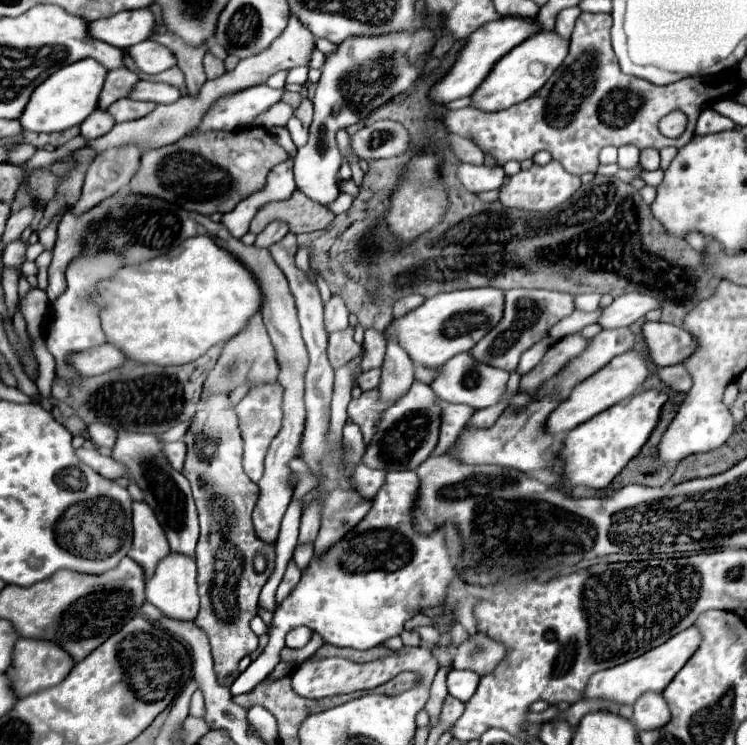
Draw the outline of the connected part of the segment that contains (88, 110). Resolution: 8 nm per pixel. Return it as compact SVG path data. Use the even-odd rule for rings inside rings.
M81 59L77 63L71 63L55 71L39 85L39 89L33 91L29 103L25 105L19 117L21 127L27 131L51 133L51 131L63 131L73 125L79 125L85 117L89 117L95 111L105 75L107 69L103 69L103 65L99 65L95 59Z

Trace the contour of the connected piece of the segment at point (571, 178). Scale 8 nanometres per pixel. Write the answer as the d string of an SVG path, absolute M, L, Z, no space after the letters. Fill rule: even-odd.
M551 161L547 165L533 165L531 169L519 171L517 175L509 177L509 183L499 189L499 203L503 207L517 209L517 211L547 213L559 207L563 201L567 201L579 187L581 187L581 181L577 175L567 173L557 161Z

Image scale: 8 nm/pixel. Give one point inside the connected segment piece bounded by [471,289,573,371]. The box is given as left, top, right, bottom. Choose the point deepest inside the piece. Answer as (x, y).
(529, 313)

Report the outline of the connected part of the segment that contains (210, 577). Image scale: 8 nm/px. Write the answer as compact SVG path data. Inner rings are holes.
M211 389L203 391L203 403L197 411L197 415L191 419L191 425L183 437L183 443L187 445L187 457L183 465L183 475L189 479L193 489L193 499L199 513L201 523L201 535L197 543L197 585L199 585L199 597L201 597L201 609L197 615L197 625L207 633L215 663L215 675L219 685L231 687L233 681L239 675L239 661L257 649L257 635L251 631L249 621L257 615L257 597L265 581L269 579L273 571L273 545L263 545L253 531L251 525L251 513L259 495L259 487L253 485L243 471L243 439L239 431L239 419L235 415L235 407L229 403L229 393L215 393ZM261 553L267 559L267 569L263 573L257 573L253 567L255 555Z

